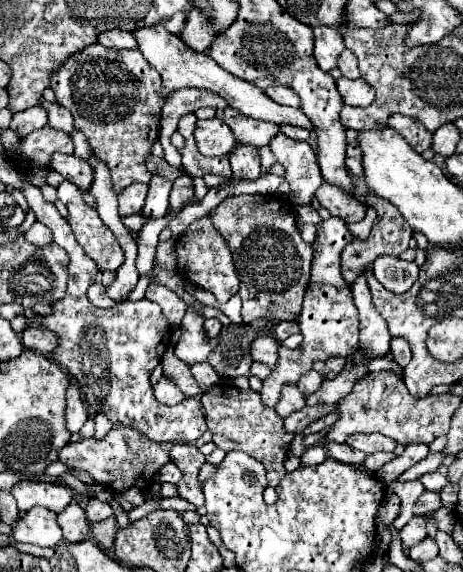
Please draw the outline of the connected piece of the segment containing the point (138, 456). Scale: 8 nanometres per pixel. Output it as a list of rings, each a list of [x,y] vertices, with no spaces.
[[[113,427],[103,441],[83,439],[77,443],[69,443],[59,451],[59,461],[71,469],[83,469],[91,473],[91,477],[113,491],[125,491],[129,487],[139,487],[147,491],[153,483],[157,471],[169,463],[169,451],[173,443],[155,443],[145,439],[145,435],[137,435],[137,431],[129,431],[127,427]]]

